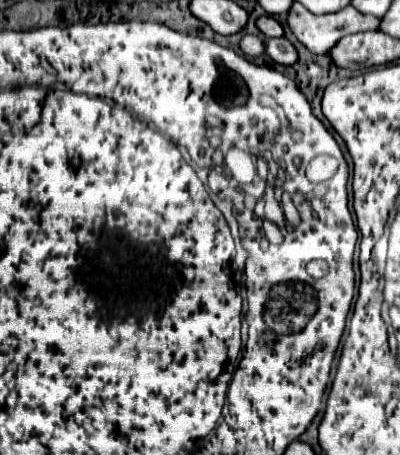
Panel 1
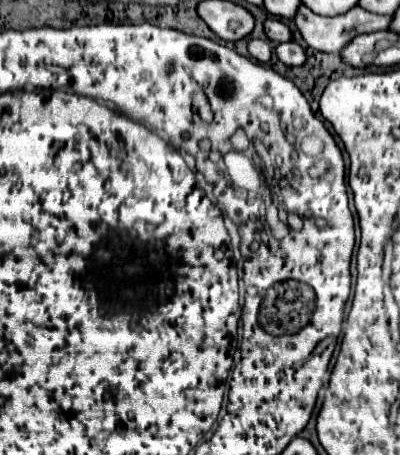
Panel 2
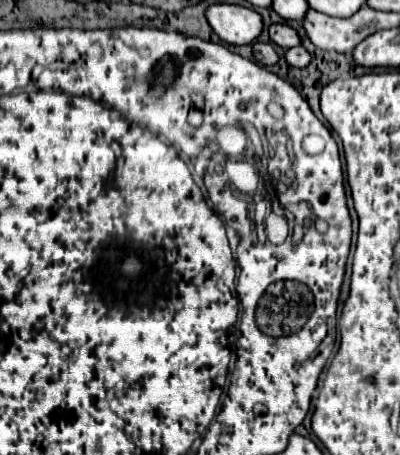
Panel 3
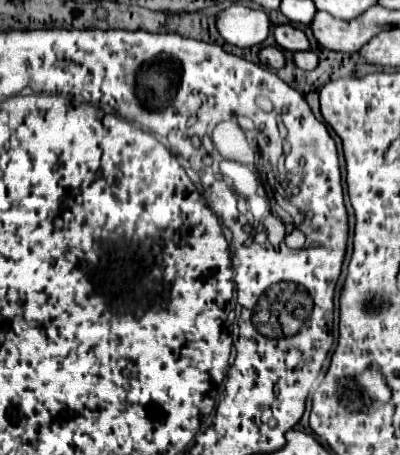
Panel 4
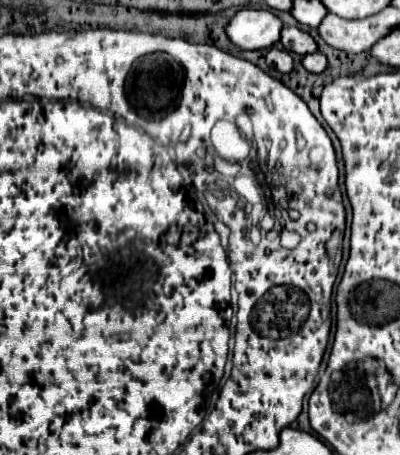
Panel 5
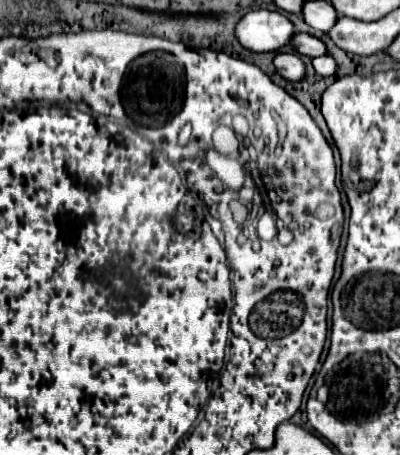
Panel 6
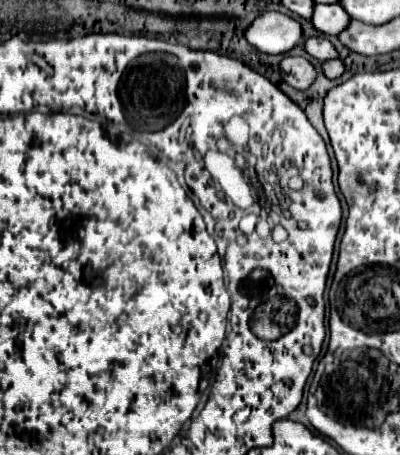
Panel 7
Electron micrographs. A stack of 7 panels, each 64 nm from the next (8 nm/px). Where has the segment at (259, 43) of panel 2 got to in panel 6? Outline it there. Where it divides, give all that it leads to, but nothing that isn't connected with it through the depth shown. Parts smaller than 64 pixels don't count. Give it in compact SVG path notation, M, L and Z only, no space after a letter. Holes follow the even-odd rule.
M278 52L274 56L274 66L276 66L278 74L288 78L290 82L300 80L304 76L304 64L302 64L302 60L296 54L282 54L282 52Z

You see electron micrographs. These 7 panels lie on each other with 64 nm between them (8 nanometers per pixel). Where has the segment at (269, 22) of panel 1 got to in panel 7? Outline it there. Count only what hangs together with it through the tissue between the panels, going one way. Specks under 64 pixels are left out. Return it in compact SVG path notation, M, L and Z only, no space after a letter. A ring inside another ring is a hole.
M312 36L312 38L306 38L304 40L304 50L310 54L310 56L314 56L314 58L318 58L318 60L330 60L330 58L336 58L338 54L336 54L336 50L334 50L334 46L326 40L326 38L316 38L316 36Z

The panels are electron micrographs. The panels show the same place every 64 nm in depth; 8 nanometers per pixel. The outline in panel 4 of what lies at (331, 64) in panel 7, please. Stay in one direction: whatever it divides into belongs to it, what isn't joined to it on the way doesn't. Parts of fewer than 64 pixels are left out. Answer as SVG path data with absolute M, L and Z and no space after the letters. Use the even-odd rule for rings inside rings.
M310 50L294 52L292 56L294 56L296 66L298 66L298 68L302 68L302 70L314 70L314 68L316 68L316 64L318 64L318 56L316 56L314 52L310 52Z

